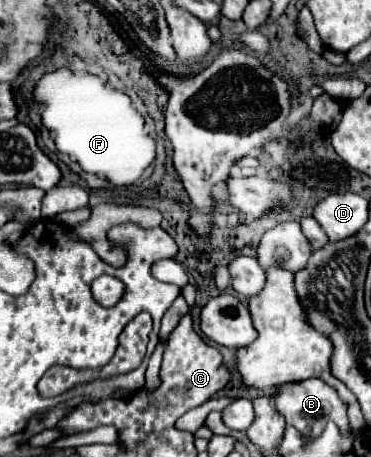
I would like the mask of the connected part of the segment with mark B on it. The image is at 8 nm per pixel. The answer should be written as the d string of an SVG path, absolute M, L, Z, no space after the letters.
M308 379L308 381L300 381L300 383L286 383L276 387L276 395L274 397L274 405L276 409L284 415L286 423L296 427L300 433L308 435L308 437L318 437L328 421L334 421L340 431L348 433L350 431L350 423L348 423L348 405L336 395L334 387L328 387L328 383L324 383L322 379Z

